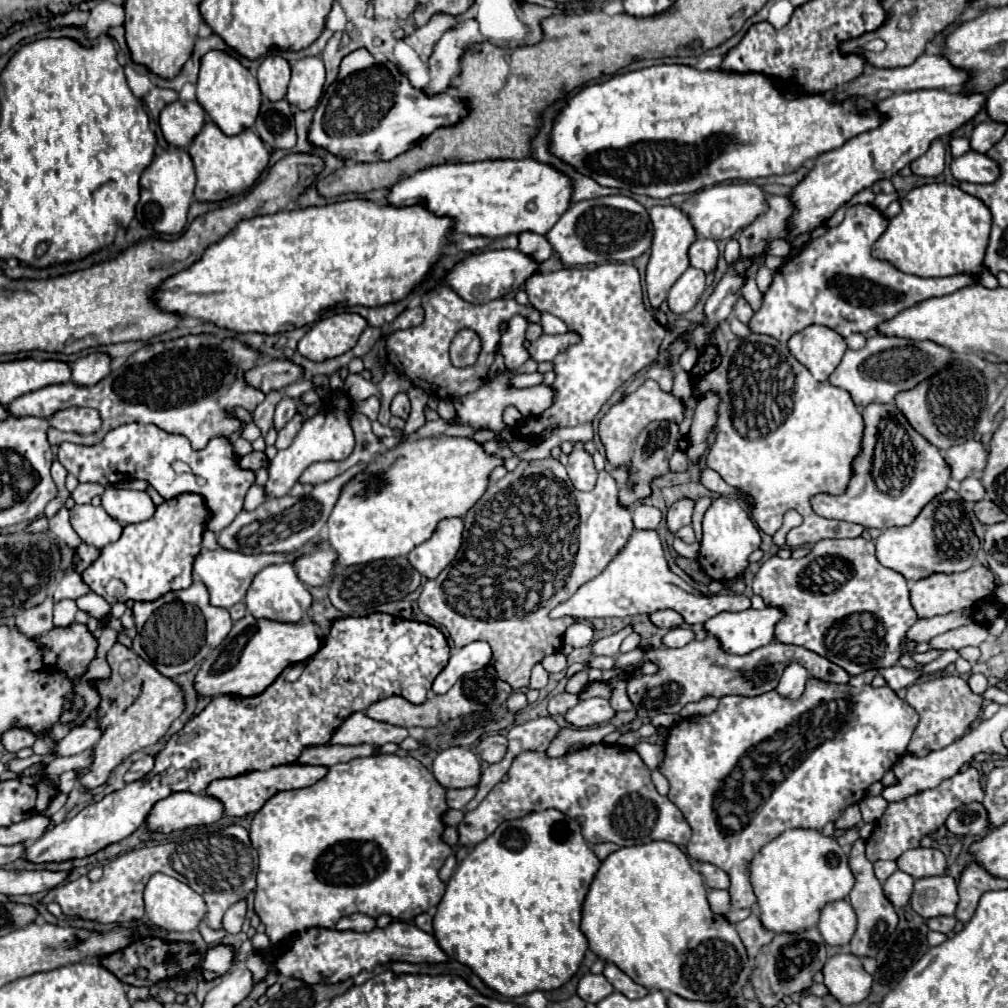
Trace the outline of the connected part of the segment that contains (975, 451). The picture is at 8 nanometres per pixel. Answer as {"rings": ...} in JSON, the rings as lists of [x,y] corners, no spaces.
{"rings":[[[965,441],[961,445],[953,445],[943,451],[945,463],[951,467],[951,477],[963,481],[975,471],[983,471],[987,465],[985,447],[979,441]]]}

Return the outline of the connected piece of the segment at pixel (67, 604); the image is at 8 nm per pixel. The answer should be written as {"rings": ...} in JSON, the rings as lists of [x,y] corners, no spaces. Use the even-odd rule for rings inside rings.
{"rings":[[[69,599],[69,601],[59,601],[59,603],[55,603],[55,625],[65,627],[65,625],[73,623],[77,611],[79,611],[79,609],[77,609],[75,601],[71,601],[71,599]]]}

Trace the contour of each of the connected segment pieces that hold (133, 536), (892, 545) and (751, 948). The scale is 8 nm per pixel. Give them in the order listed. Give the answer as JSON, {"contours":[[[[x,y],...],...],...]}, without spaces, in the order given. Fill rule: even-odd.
{"contours":[[[[185,493],[171,497],[155,507],[155,515],[149,521],[135,525],[125,525],[121,537],[101,547],[99,557],[89,565],[81,577],[91,587],[93,593],[107,599],[111,605],[117,601],[155,601],[157,597],[187,589],[191,585],[193,561],[201,551],[201,533],[205,531],[205,521],[209,519],[209,509],[205,507],[203,497]],[[117,579],[125,585],[125,591],[119,597],[107,593],[107,585]]],[[[953,489],[939,493],[913,523],[903,527],[887,527],[875,539],[877,559],[881,565],[901,573],[905,579],[921,579],[931,573],[957,573],[965,571],[967,565],[973,565],[973,559],[979,549],[979,539],[971,527],[971,519],[965,511],[965,501]]],[[[749,915],[745,921],[739,921],[735,923],[735,929],[747,949],[747,955],[749,959],[753,961],[755,955],[759,953],[761,945],[767,945],[775,933],[769,933],[763,925],[761,925],[761,919],[757,915]]]]}

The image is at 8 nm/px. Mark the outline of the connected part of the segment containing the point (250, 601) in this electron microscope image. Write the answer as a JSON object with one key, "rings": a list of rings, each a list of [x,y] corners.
{"rings":[[[277,563],[277,565],[269,565],[265,569],[261,569],[247,595],[245,595],[245,605],[251,611],[253,617],[261,619],[275,619],[275,621],[285,621],[285,623],[297,623],[305,617],[309,605],[311,605],[311,595],[307,591],[307,587],[299,581],[295,569],[291,563]]]}

